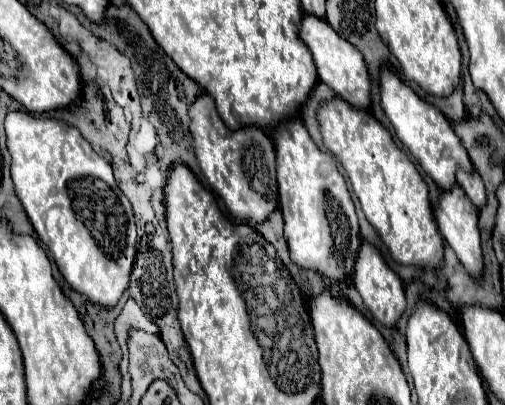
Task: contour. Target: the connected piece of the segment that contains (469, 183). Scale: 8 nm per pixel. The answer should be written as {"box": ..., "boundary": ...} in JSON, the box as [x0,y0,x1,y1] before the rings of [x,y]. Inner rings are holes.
{"box":[457,170,487,208],"boundary":[[[459,170],[457,172],[457,182],[463,186],[463,190],[467,192],[469,200],[477,208],[481,208],[485,204],[485,200],[487,200],[485,198],[485,186],[483,186],[483,180],[481,180],[481,176],[477,172],[463,172],[463,170]]]}

